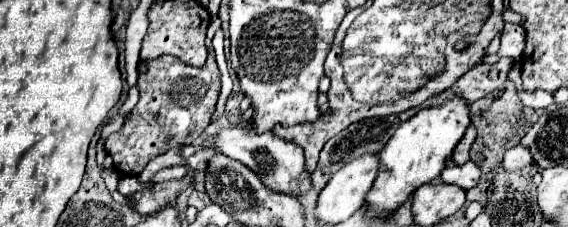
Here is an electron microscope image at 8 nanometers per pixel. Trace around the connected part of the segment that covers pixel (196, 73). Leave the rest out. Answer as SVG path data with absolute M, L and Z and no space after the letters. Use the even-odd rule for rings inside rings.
M214 17L206 34L209 53L204 67L188 67L172 55L164 55L152 61L140 61L140 101L134 107L132 115L124 121L122 129L106 139L106 151L112 155L116 171L124 175L140 175L148 161L180 143L192 143L210 125L210 117L220 95L220 71L212 46L214 33L218 29L220 17Z

